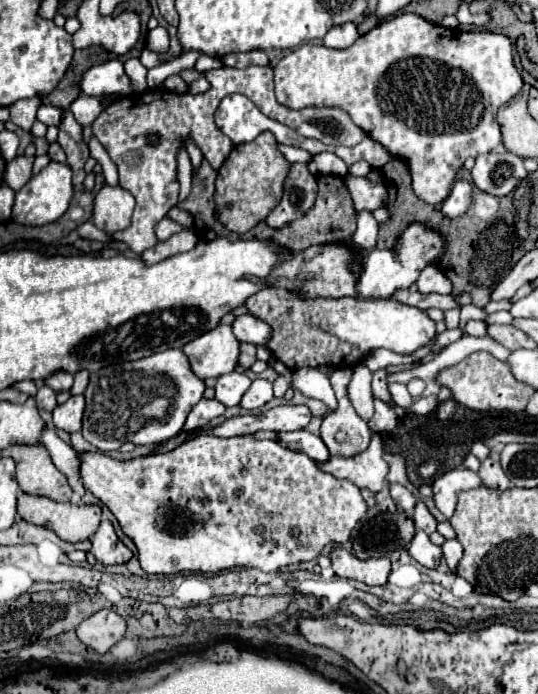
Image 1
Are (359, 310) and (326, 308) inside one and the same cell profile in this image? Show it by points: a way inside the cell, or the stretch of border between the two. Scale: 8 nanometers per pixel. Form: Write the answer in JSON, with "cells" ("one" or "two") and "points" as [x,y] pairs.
{"cells":"one","points":[[350,304]]}

